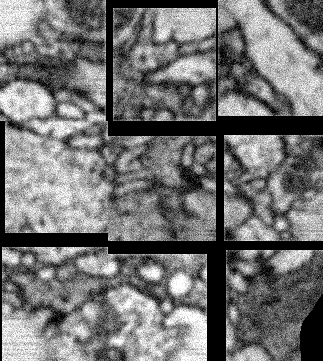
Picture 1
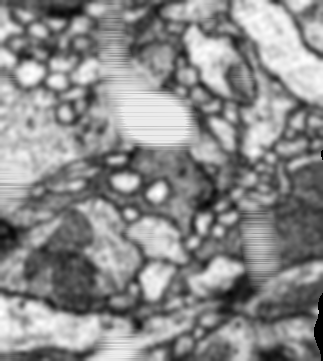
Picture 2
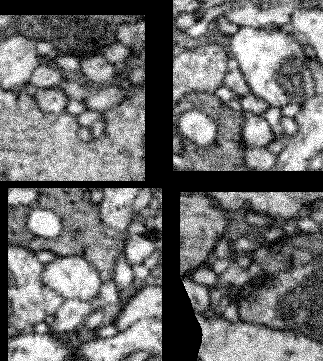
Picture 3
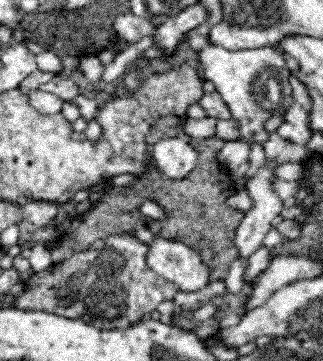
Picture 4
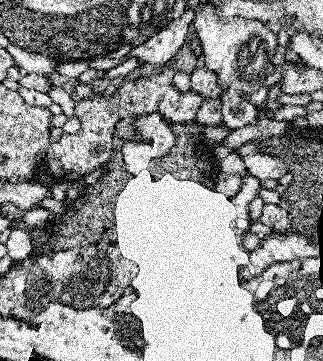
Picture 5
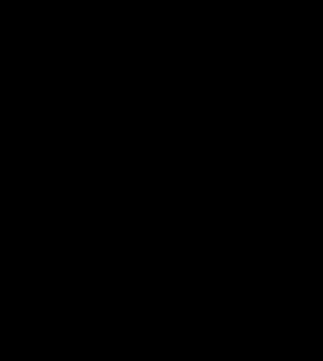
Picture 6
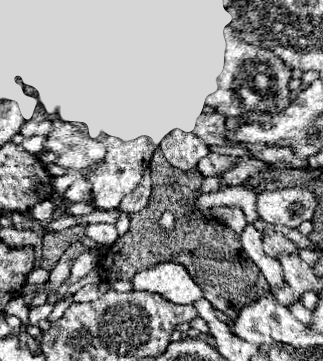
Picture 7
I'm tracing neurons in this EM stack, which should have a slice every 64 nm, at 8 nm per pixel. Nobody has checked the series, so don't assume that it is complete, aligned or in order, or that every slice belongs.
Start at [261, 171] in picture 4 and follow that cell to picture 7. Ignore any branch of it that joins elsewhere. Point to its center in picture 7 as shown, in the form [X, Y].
[272, 322]

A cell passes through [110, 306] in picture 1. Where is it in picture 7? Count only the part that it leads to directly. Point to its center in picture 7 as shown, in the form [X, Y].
[116, 331]

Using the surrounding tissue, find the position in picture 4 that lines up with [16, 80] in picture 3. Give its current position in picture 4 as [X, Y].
[18, 80]

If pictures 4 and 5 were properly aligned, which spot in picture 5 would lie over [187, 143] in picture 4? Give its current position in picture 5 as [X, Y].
[168, 119]

